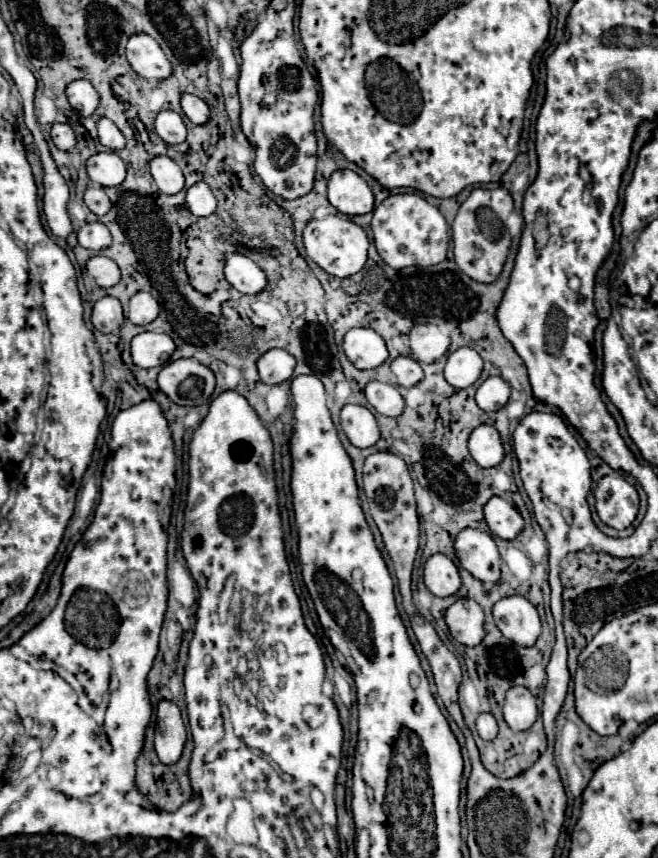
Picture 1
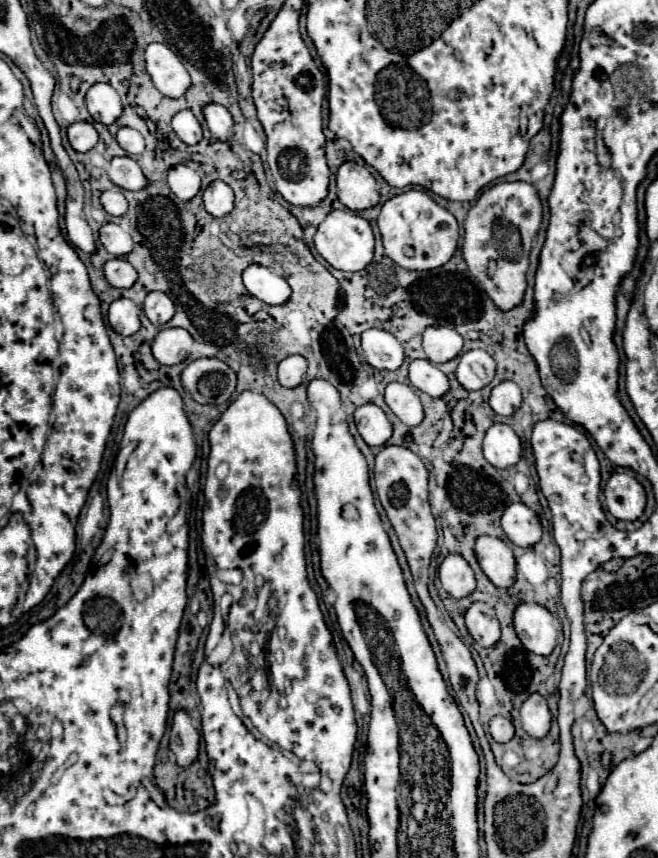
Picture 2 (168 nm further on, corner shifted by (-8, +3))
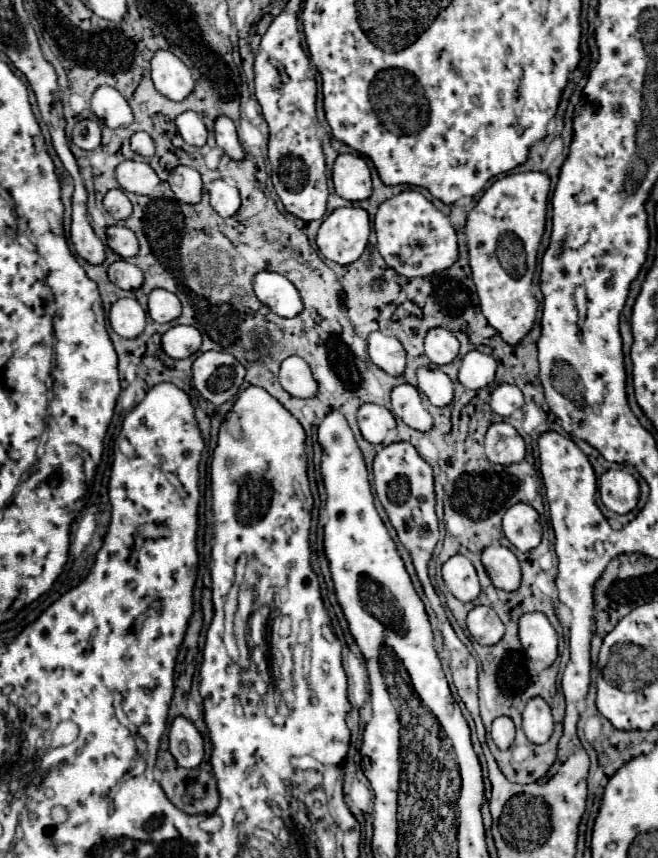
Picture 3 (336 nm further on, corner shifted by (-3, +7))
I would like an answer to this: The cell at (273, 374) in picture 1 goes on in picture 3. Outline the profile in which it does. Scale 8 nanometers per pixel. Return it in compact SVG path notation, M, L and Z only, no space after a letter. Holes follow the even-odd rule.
M299 356L287 358L281 364L279 382L291 396L297 396L297 398L313 398L313 396L317 396L319 384L311 374L309 364Z

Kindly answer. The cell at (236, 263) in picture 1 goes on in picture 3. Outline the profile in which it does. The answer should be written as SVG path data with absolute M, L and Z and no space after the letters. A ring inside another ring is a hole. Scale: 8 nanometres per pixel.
M259 272L253 282L257 298L281 318L295 318L303 312L299 290L281 274Z

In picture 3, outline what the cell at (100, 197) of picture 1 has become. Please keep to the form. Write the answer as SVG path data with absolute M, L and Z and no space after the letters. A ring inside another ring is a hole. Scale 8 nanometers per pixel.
M117 188L117 190L109 190L109 192L105 194L103 204L105 204L105 210L107 210L115 220L125 220L125 218L129 218L131 212L133 212L133 206L131 206L127 194L125 194L123 190L119 190L119 188Z

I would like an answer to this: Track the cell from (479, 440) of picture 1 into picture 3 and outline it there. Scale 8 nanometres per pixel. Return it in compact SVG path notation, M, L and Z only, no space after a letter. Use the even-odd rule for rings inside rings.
M497 422L489 426L485 454L493 464L515 464L525 458L525 442L511 424Z

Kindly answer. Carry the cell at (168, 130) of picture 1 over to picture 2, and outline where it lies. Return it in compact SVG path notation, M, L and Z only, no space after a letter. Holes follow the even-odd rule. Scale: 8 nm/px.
M182 110L172 118L172 130L186 144L196 144L202 138L202 126L190 110Z

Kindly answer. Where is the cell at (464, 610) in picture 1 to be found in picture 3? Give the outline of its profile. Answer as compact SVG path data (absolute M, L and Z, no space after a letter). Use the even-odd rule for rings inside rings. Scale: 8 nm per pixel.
M475 606L467 616L467 630L483 646L497 644L505 634L505 626L491 606Z

